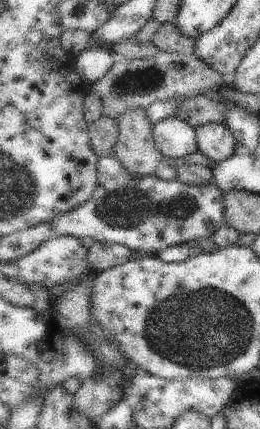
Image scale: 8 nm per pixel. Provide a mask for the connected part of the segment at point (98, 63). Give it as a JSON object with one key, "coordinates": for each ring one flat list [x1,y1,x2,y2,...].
{"coordinates":[[89,47,78,58,78,70,86,82,96,85,98,81,107,77,117,60,118,56,110,47]]}

